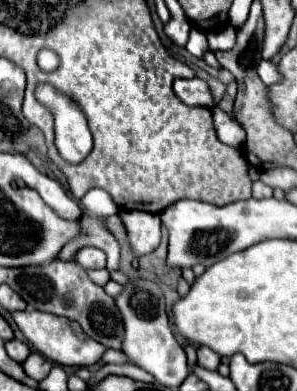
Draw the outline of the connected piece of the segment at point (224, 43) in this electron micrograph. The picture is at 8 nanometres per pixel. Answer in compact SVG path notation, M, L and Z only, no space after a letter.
M227 26L225 30L217 32L217 34L207 35L209 42L209 49L212 52L216 50L231 50L235 46L235 28L233 26Z

